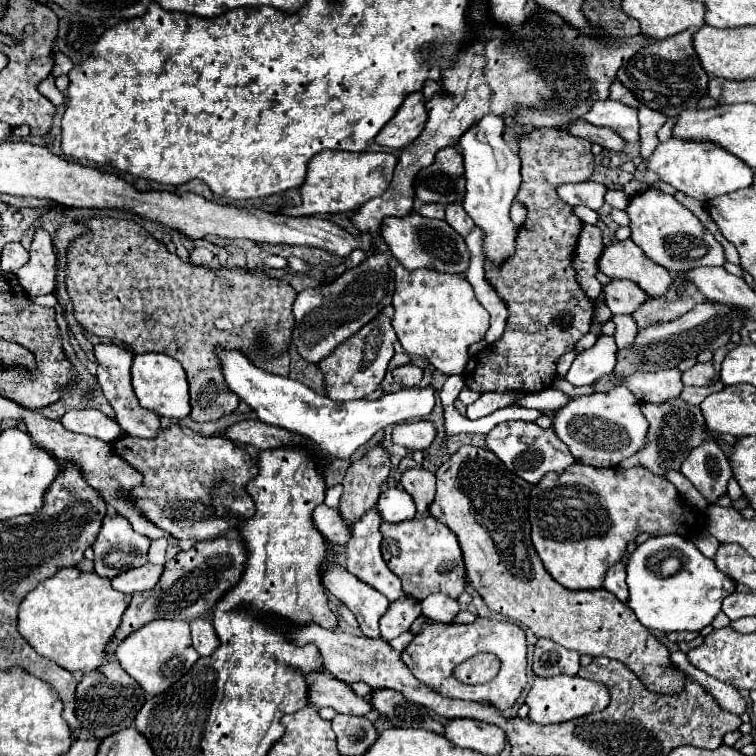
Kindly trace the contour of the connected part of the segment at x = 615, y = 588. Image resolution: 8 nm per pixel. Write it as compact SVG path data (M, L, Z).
M616 563L614 567L608 569L604 587L614 593L622 603L628 601L628 585L626 585L626 567L622 563Z

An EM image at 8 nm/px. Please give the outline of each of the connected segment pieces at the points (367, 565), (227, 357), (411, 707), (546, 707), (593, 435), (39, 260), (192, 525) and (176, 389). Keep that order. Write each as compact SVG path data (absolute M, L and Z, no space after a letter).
M376 509L366 511L364 517L354 523L354 527L352 527L352 537L350 537L350 541L346 543L346 555L348 555L346 567L348 567L358 579L362 579L364 583L372 585L374 589L378 589L380 593L384 593L386 597L390 597L390 601L396 601L398 597L404 595L404 591L402 591L400 579L388 569L388 565L386 565L384 559L382 559L382 553L380 553L382 535L380 535L380 529L378 529L380 523L382 523L382 519L380 519L380 515L378 515Z
M216 349L216 355L222 359L222 369L230 391L234 391L242 401L246 401L256 413L260 421L270 425L288 429L302 437L308 437L318 445L324 453L336 459L350 459L354 451L370 441L370 437L382 431L386 425L394 425L406 421L410 417L426 417L434 407L434 389L400 389L396 393L388 393L382 399L358 399L358 401L332 401L324 395L314 393L300 381L292 381L290 377L278 377L266 373L264 369L250 363L238 351Z
M374 689L372 705L380 715L388 717L392 727L422 727L430 731L436 731L438 727L438 721L428 715L428 709L424 705L408 701L394 689Z
M564 673L558 677L534 675L534 683L532 683L524 703L530 707L528 719L532 719L538 725L550 725L550 723L564 723L564 721L576 719L586 713L602 711L608 707L610 695L602 683L594 683L594 681L582 679L578 675L574 675L574 677L566 677Z
M626 387L572 399L552 419L556 435L568 445L574 459L592 467L614 467L638 453L648 441L648 421L640 413L640 401Z
M36 229L30 245L30 261L16 275L28 295L46 295L56 289L56 253L52 235L46 229Z
M170 425L168 429L160 429L156 439L138 439L124 435L114 441L114 451L128 465L132 465L144 475L142 485L130 491L130 497L134 497L136 507L148 517L148 521L168 531L176 539L188 539L188 541L216 539L234 529L236 525L240 525L240 521L250 519L256 511L252 497L246 493L246 483L258 475L258 465L244 449L236 447L232 441L224 437L216 435L202 437L188 427Z
M142 353L134 355L132 363L132 385L138 397L138 403L160 417L182 419L190 415L190 397L188 397L188 381L182 365L164 353Z

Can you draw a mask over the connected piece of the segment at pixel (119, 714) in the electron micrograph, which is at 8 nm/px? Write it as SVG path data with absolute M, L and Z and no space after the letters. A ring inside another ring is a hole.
M110 659L106 665L82 677L76 687L76 717L82 727L88 729L96 739L104 739L114 735L130 725L134 725L134 717L138 709L144 705L146 697L142 687L120 667L116 659Z

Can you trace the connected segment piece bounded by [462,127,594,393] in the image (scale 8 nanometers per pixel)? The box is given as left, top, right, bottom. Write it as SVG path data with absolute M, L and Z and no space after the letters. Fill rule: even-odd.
M540 127L540 129L532 129L530 133L518 135L518 149L520 149L518 155L522 159L522 185L516 195L516 201L526 207L526 221L518 229L518 235L516 235L516 253L500 265L492 261L484 263L486 281L502 297L510 315L508 315L504 335L496 343L482 349L478 355L470 357L468 361L462 377L464 377L464 383L472 391L478 391L478 393L488 393L488 391L538 393L538 391L548 389L556 377L558 359L564 353L572 351L576 341L590 331L594 305L590 305L590 299L586 297L586 293L582 293L578 279L574 277L574 267L570 265L570 261L574 261L574 245L578 243L582 221L574 215L572 211L574 207L562 203L556 193L558 185L584 183L592 177L594 155L590 147L592 143L588 143L586 139L574 137L554 127Z

